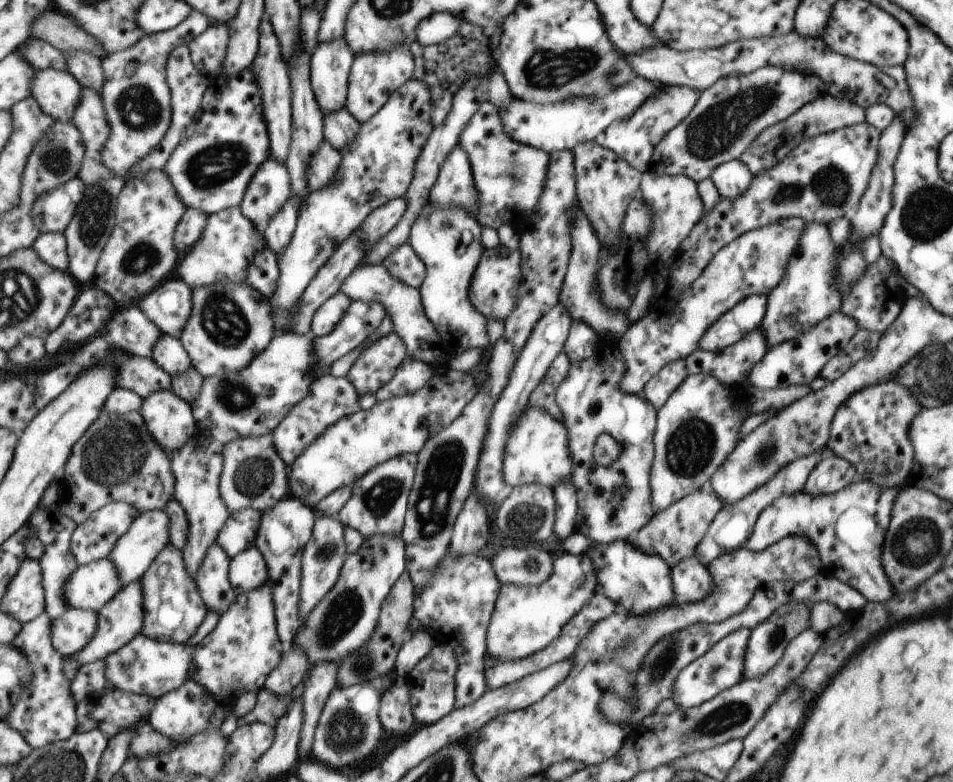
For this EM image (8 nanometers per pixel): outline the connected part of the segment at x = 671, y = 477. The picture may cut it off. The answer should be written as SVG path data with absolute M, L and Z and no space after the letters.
M688 375L670 398L657 410L653 443L655 448L654 460L650 471L651 503L655 512L668 508L681 498L692 494L700 488L709 485L714 472L726 460L726 457L737 445L738 431L742 421L750 416L747 406L737 406L734 399L735 390L723 385L710 375Z

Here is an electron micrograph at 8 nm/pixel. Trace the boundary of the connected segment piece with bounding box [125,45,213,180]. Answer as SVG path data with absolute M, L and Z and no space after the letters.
M181 45L176 47L168 57L168 62L165 70L165 79L168 83L171 92L171 123L168 132L160 141L158 146L155 146L145 156L136 167L131 169L131 172L126 176L125 180L130 177L141 177L145 172L150 169L164 169L170 155L175 151L178 142L182 140L186 127L193 121L195 114L199 112L200 105L204 93L208 90L213 80L208 76L198 72L191 59L191 52L188 45Z

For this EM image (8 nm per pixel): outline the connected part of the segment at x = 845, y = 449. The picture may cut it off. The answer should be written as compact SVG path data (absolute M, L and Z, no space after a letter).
M894 380L886 381L885 383L878 383L872 387L863 388L861 391L855 392L837 411L833 421L831 422L831 429L829 439L827 442L826 449L832 451L838 458L844 459L849 462L856 470L856 478L866 481L872 481L873 483L879 484L885 487L900 487L906 484L908 476L912 474L914 466L914 449L912 441L909 437L909 428L913 418L920 412L920 406L918 399L914 396L914 393L906 387L903 387L900 383Z

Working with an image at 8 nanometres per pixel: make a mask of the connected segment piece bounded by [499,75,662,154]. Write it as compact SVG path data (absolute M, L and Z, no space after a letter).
M640 75L607 94L601 99L578 97L562 102L543 104L516 99L505 109L499 109L505 133L519 143L542 149L550 154L561 150L572 150L577 144L596 141L616 119L629 117L646 99L662 89Z

